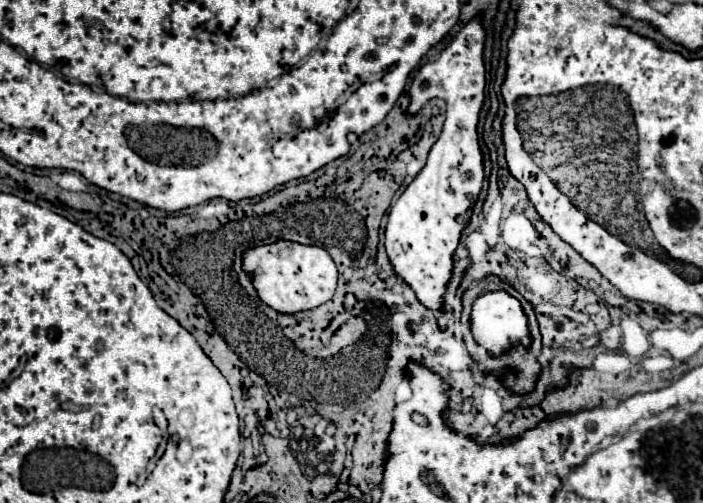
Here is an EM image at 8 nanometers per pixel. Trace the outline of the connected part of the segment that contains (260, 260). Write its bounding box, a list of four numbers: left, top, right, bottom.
[244,241,338,313]

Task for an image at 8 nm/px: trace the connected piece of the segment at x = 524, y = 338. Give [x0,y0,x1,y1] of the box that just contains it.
[472,291,528,355]

